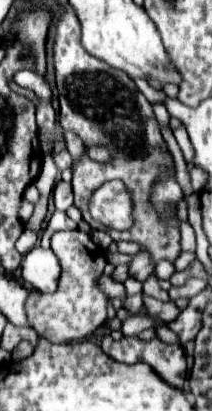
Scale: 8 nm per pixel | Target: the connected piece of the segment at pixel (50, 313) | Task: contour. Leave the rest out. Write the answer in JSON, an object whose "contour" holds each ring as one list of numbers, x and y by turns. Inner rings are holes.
{"contour":[[74,229,74,231,58,231,58,233,54,233,54,235,52,235,52,251,56,253,56,257,58,257,58,261,60,261,60,267,62,267,62,277,60,277,58,291,56,291,56,293,52,293,52,295,46,295,46,293,30,293,30,303,26,303,26,309,28,309,28,319,30,319,32,327,36,329,36,333,38,333,40,337,50,339,52,343,70,343,70,341,82,341,82,339,88,339,88,337,90,337,90,335,94,335,94,331,96,331,96,329,100,329,100,327,102,327,102,323,106,321,108,297,106,297,106,293,98,287,98,279,102,277,104,267,106,267,106,263,108,263,108,261,106,261,106,257,104,257,104,253,100,251,100,247,98,247,98,251,96,251,96,247,92,247,92,245,94,245,94,243,92,243,90,235,86,235,86,233,78,231,78,229]]}

